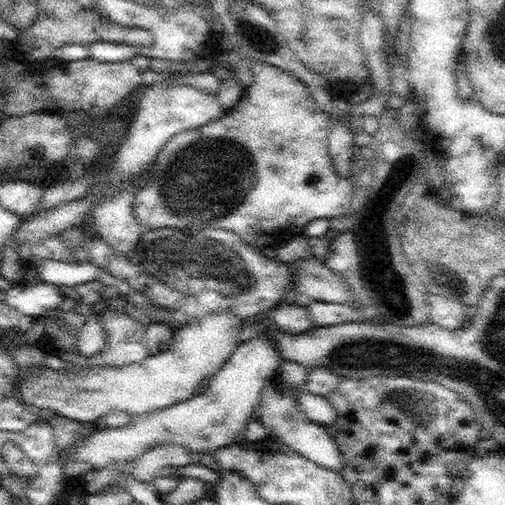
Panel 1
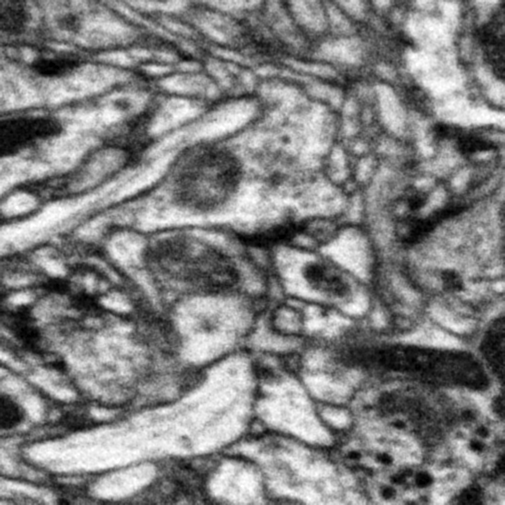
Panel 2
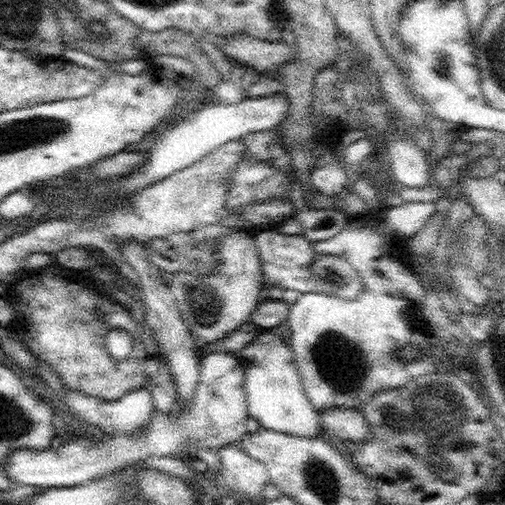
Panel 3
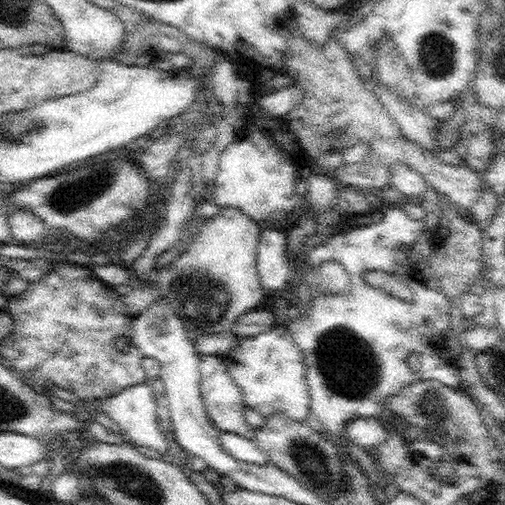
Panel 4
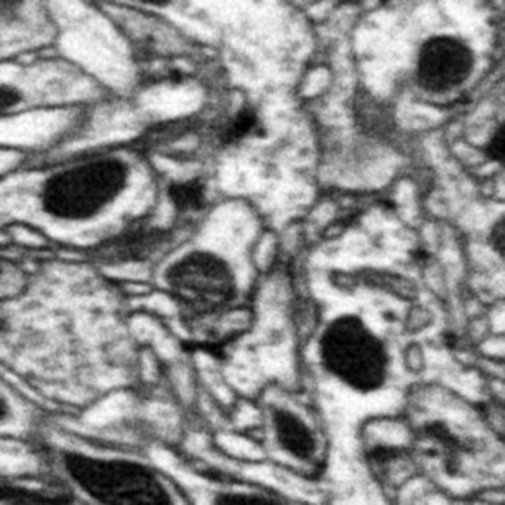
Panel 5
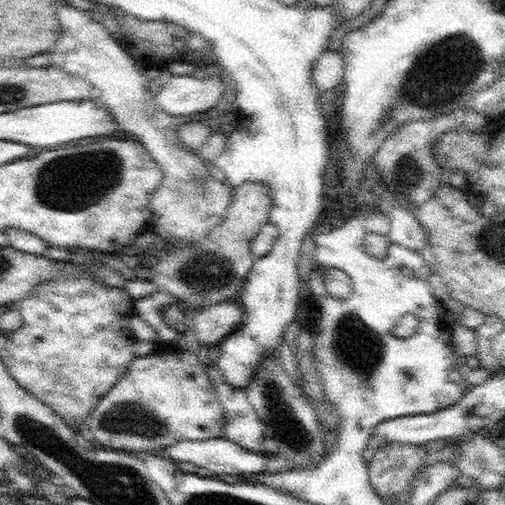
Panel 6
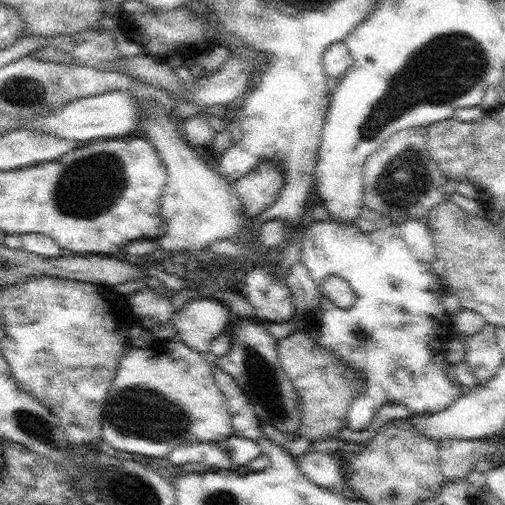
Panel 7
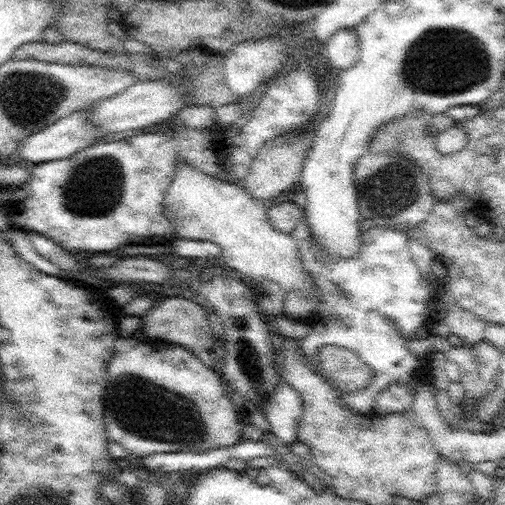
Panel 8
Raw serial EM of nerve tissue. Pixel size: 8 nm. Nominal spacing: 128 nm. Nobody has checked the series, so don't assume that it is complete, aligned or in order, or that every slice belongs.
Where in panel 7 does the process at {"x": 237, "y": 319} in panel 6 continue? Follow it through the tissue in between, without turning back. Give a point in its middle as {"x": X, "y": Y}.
{"x": 200, "y": 322}

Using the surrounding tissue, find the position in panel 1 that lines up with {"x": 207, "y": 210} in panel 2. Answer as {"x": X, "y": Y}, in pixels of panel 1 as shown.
{"x": 208, "y": 209}

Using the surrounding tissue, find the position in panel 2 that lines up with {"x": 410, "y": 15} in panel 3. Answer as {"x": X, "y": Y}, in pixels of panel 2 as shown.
{"x": 408, "y": 9}

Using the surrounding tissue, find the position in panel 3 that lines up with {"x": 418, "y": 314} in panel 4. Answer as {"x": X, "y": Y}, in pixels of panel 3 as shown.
{"x": 421, "y": 307}

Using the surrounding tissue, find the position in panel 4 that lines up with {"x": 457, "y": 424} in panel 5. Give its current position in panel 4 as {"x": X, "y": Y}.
{"x": 454, "y": 426}

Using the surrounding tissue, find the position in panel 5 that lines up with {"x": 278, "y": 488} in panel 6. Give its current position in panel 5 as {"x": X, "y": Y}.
{"x": 274, "y": 476}

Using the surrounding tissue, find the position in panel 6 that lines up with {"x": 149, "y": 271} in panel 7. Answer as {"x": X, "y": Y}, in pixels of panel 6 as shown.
{"x": 150, "y": 270}

